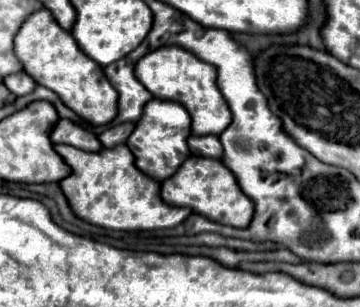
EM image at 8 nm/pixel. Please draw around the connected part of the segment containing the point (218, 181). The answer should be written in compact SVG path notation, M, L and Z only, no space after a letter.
M192 155L180 165L180 169L166 181L162 181L162 199L176 207L190 207L196 213L230 227L248 227L254 215L254 201L240 189L236 177L224 163L210 157Z

